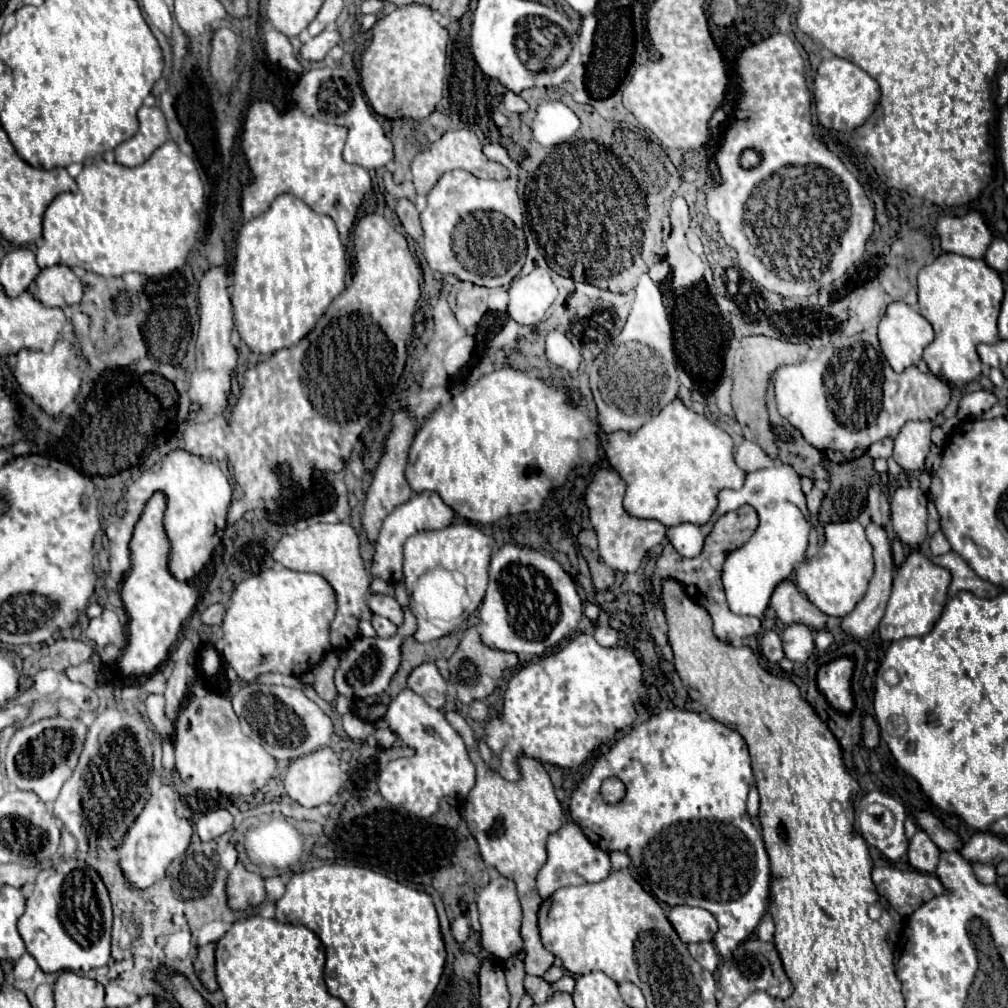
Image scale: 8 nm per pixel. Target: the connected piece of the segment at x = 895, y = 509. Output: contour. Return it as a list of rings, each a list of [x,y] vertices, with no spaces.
[[[912,487],[896,489],[890,501],[892,529],[912,549],[918,549],[926,539],[926,503],[924,491]]]

